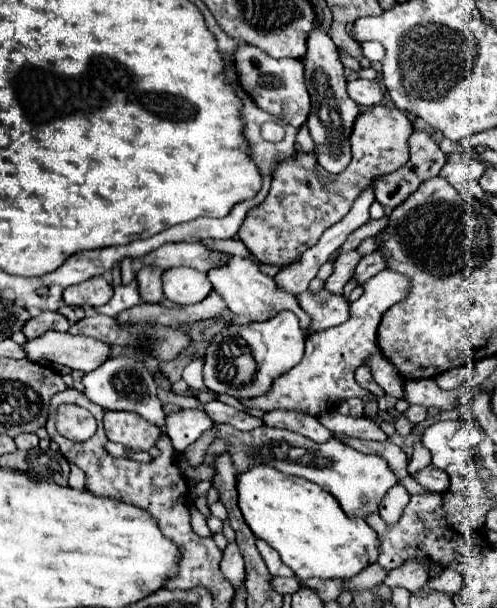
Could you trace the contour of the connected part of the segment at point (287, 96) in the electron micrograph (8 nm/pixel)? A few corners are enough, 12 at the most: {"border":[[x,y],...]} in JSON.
{"border":[[237,50],[259,108],[301,128],[311,100],[299,60]]}

